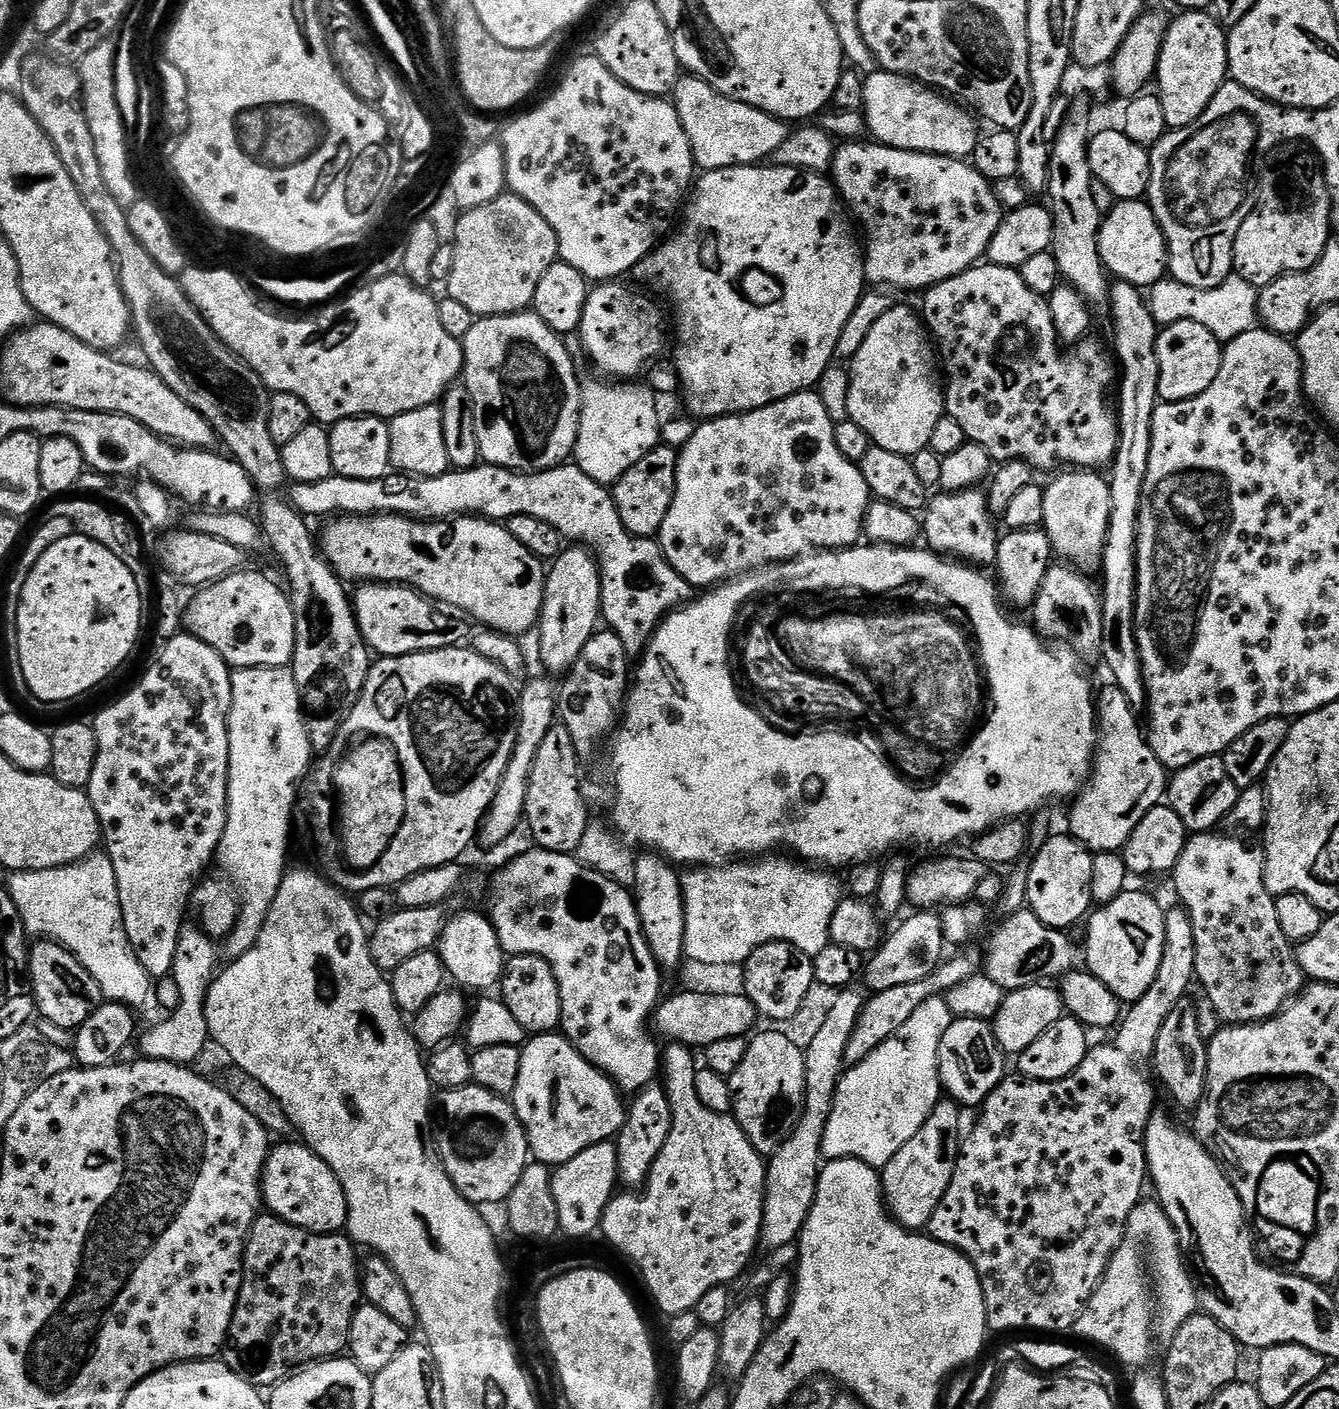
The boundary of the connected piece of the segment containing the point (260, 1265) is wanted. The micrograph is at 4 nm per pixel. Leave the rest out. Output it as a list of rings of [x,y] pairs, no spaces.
[[[261,1214],[256,1217],[256,1221],[252,1223],[252,1229],[248,1231],[248,1240],[244,1244],[244,1281],[240,1287],[234,1318],[228,1331],[227,1352],[229,1352],[226,1363],[229,1368],[234,1370],[234,1374],[243,1376],[244,1379],[249,1380],[251,1384],[261,1390],[268,1390],[301,1366],[313,1361],[326,1360],[328,1357],[339,1357],[347,1349],[352,1319],[356,1309],[362,1303],[362,1264],[359,1259],[356,1261],[356,1251],[358,1251],[357,1245],[347,1235],[307,1232],[298,1226],[287,1224],[285,1220],[280,1220],[271,1214]]]

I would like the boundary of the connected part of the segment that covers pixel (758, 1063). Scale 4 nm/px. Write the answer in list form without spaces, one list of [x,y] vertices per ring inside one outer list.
[[[780,1031],[759,1032],[748,1040],[746,1058],[742,1058],[742,1066],[728,1077],[728,1085],[732,1091],[732,1112],[736,1121],[750,1138],[754,1150],[771,1158],[786,1138],[790,1138],[804,1112],[805,1049],[794,1046]]]

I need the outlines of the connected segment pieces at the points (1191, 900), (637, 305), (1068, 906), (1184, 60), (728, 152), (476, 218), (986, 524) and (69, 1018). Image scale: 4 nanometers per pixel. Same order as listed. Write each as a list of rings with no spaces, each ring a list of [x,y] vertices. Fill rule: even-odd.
[[[1215,831],[1210,832],[1197,832],[1195,834],[1189,835],[1188,841],[1184,843],[1184,849],[1182,850],[1182,854],[1178,858],[1178,862],[1176,863],[1176,867],[1174,869],[1174,877],[1176,876],[1176,892],[1180,895],[1179,903],[1183,908],[1188,911],[1190,914],[1190,922],[1194,926],[1194,950],[1196,951],[1196,980],[1198,984],[1201,984],[1202,987],[1205,988],[1206,998],[1213,1004],[1214,1010],[1217,1012],[1217,1018],[1220,1019],[1225,1025],[1231,1026],[1234,1024],[1256,1024],[1260,1020],[1269,1020],[1270,1017],[1276,1016],[1281,1010],[1284,1008],[1284,1005],[1288,1003],[1289,1000],[1292,999],[1293,996],[1299,996],[1302,991],[1302,983],[1300,984],[1300,980],[1302,981],[1302,973],[1300,970],[1300,964],[1296,960],[1296,953],[1294,951],[1293,945],[1287,940],[1287,938],[1282,934],[1282,930],[1278,926],[1278,910],[1276,909],[1276,897],[1272,896],[1264,885],[1264,849],[1261,847],[1259,843],[1256,844],[1247,844],[1244,839],[1236,834],[1228,834],[1232,836],[1216,836],[1217,833]]]
[[[604,282],[589,291],[578,337],[601,377],[628,382],[663,357],[664,316],[655,299],[647,300],[620,284],[623,283]]]
[[[1049,835],[1046,843],[1035,849],[1028,875],[1027,907],[1042,922],[1046,922],[1046,926],[1072,930],[1080,919],[1081,923],[1089,915],[1093,907],[1090,878],[1093,853],[1077,840],[1073,840],[1071,835],[1063,835]]]
[[[1184,10],[1179,15],[1169,23],[1154,81],[1160,87],[1158,95],[1169,129],[1190,126],[1229,79],[1228,37],[1220,21],[1200,10]]]
[[[684,74],[677,80],[674,89],[674,103],[678,110],[678,118],[682,122],[682,130],[686,130],[686,138],[692,147],[692,158],[697,169],[713,172],[719,168],[741,168],[743,164],[759,165],[767,158],[775,157],[778,146],[786,142],[790,128],[777,116],[766,114],[754,106],[746,106],[746,102],[732,100],[726,94],[714,90],[705,80],[694,75]]]
[[[505,194],[494,198],[486,206],[478,206],[469,212],[459,213],[460,221],[456,224],[456,240],[452,244],[454,250],[454,270],[450,270],[450,278],[446,282],[447,295],[454,302],[462,302],[466,310],[470,310],[478,318],[486,316],[509,316],[515,312],[531,309],[534,290],[538,290],[538,282],[542,282],[542,274],[557,263],[560,251],[558,238],[554,230],[521,196]]]
[[[974,487],[936,495],[929,499],[922,513],[923,543],[933,552],[969,566],[995,565],[1001,533],[996,532],[997,521],[988,505],[987,491]]]
[[[43,938],[31,945],[28,954],[27,979],[30,981],[30,991],[36,1002],[36,1012],[44,1015],[56,1028],[75,1030],[86,1022],[88,1013],[101,999],[100,988],[90,978],[90,974],[67,952],[61,944]]]

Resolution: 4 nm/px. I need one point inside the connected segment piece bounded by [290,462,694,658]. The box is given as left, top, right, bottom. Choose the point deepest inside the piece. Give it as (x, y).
(638, 588)

